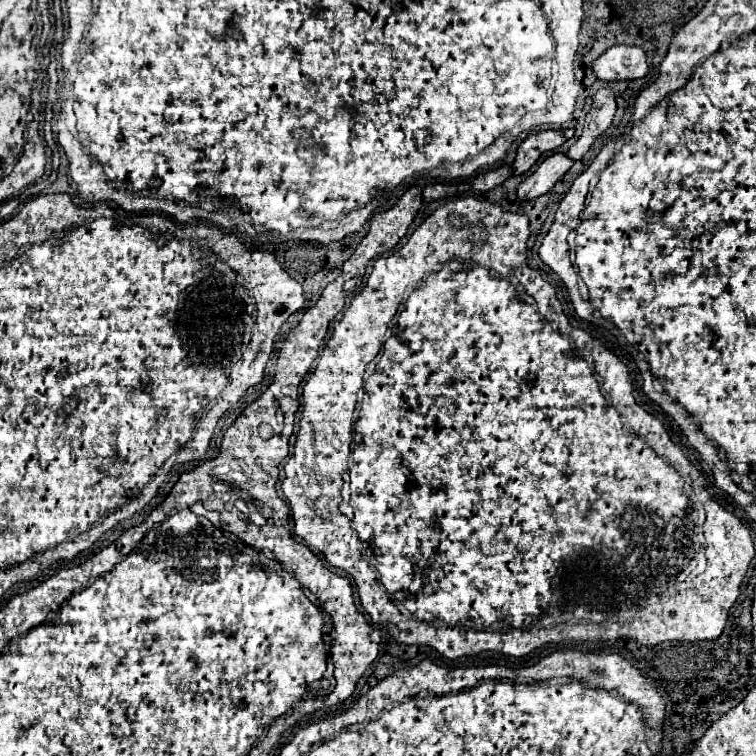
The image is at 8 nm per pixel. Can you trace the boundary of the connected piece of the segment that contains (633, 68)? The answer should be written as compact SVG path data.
M613 45L593 63L593 73L603 81L641 79L647 71L645 49L637 45Z

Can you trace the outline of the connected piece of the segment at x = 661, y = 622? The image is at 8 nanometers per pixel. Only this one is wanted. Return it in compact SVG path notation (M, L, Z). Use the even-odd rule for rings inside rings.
M465 197L437 207L413 231L407 245L389 257L377 259L367 285L357 297L353 297L349 309L335 323L333 335L323 347L317 367L303 387L305 407L299 421L295 453L285 463L285 479L281 483L283 495L291 509L293 529L297 537L305 541L305 545L315 547L333 567L352 576L364 612L375 625L397 625L399 631L407 631L393 635L397 643L429 645L449 659L483 651L523 657L553 641L607 641L627 637L639 641L641 645L659 645L665 641L719 639L727 625L729 609L739 595L741 581L755 555L751 533L733 513L725 511L709 497L705 491L705 477L671 441L659 419L631 401L631 397L613 405L613 399L601 391L601 375L593 371L593 359L589 359L589 351L577 351L577 347L573 347L573 326L566 315L563 323L563 313L555 297L555 289L527 265L527 239L527 215L509 213L485 199ZM561 325L568 326L568 339L561 335L561 331L553 331L553 327L559 329ZM389 593L405 609L411 611L412 618L397 609L397 603ZM545 619L552 623L548 625L551 629L514 628L511 633L501 633L473 628L533 627L533 623L543 623Z

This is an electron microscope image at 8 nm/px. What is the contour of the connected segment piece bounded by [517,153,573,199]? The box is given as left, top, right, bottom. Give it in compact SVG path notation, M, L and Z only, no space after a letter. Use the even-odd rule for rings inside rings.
M553 153L535 169L535 173L531 173L517 187L519 199L537 199L537 197L545 195L569 171L571 165L573 165L573 161L565 153Z

